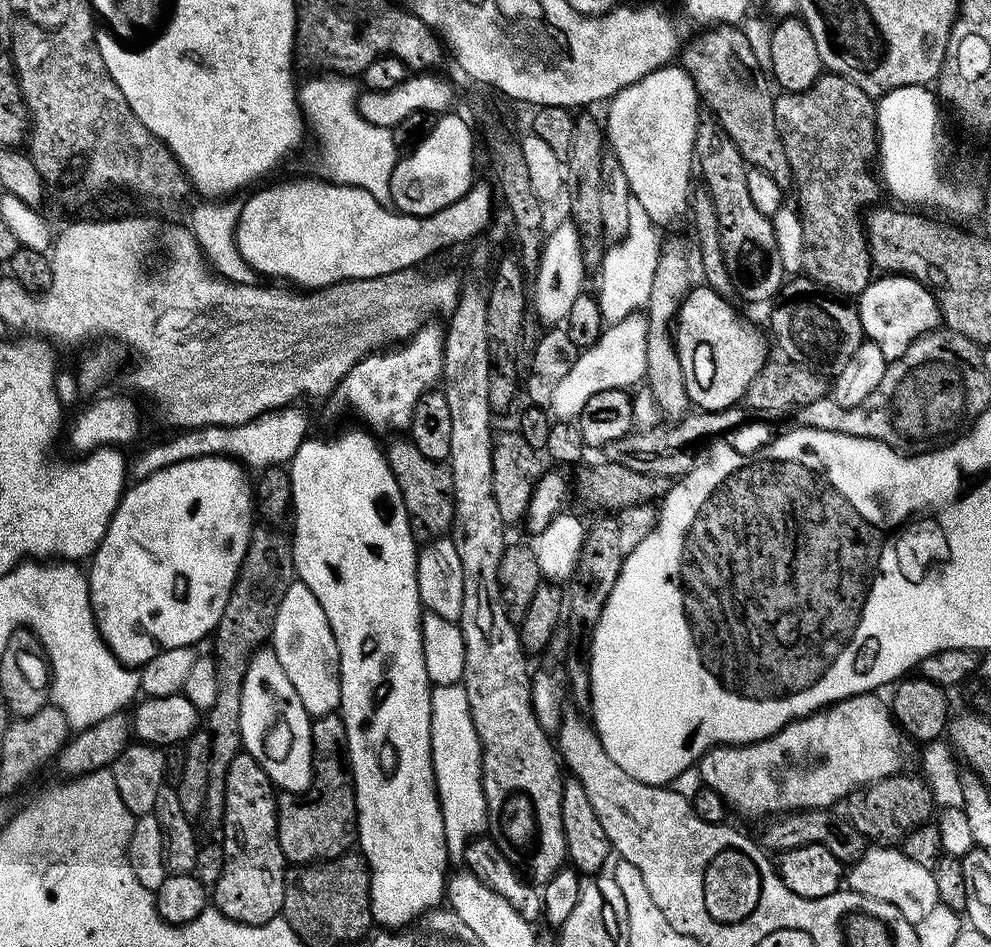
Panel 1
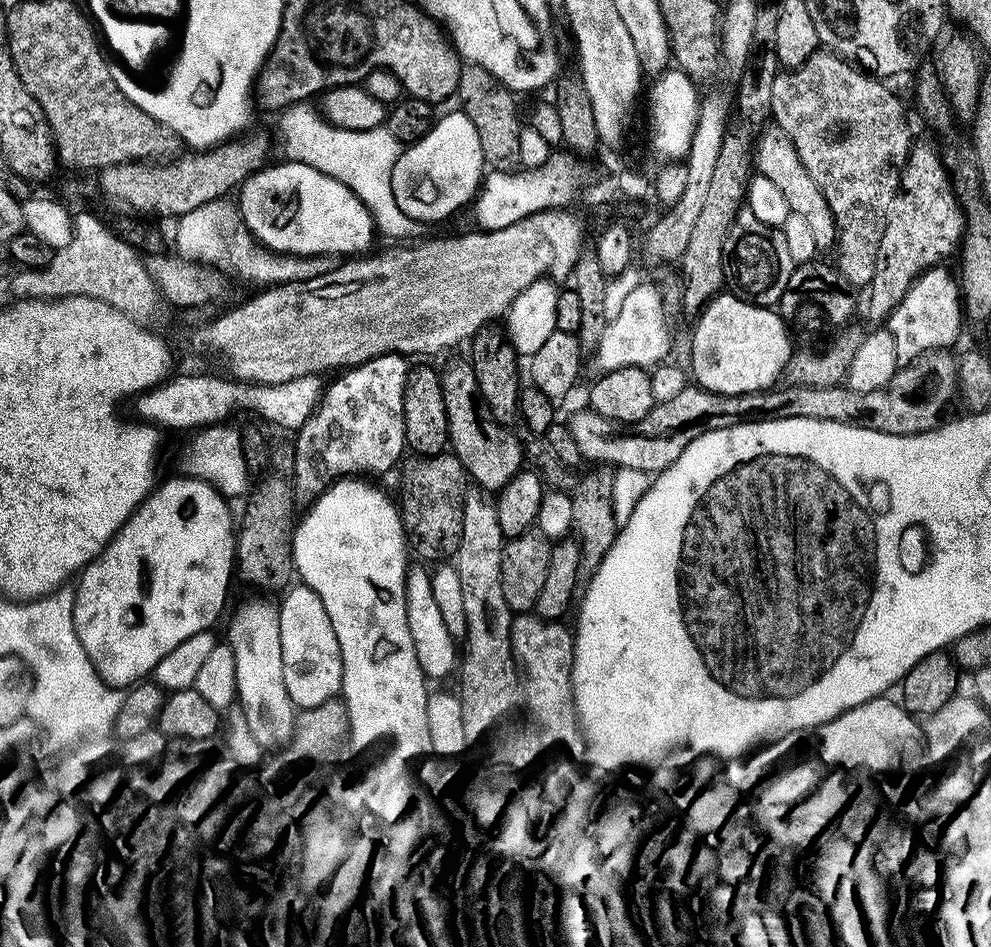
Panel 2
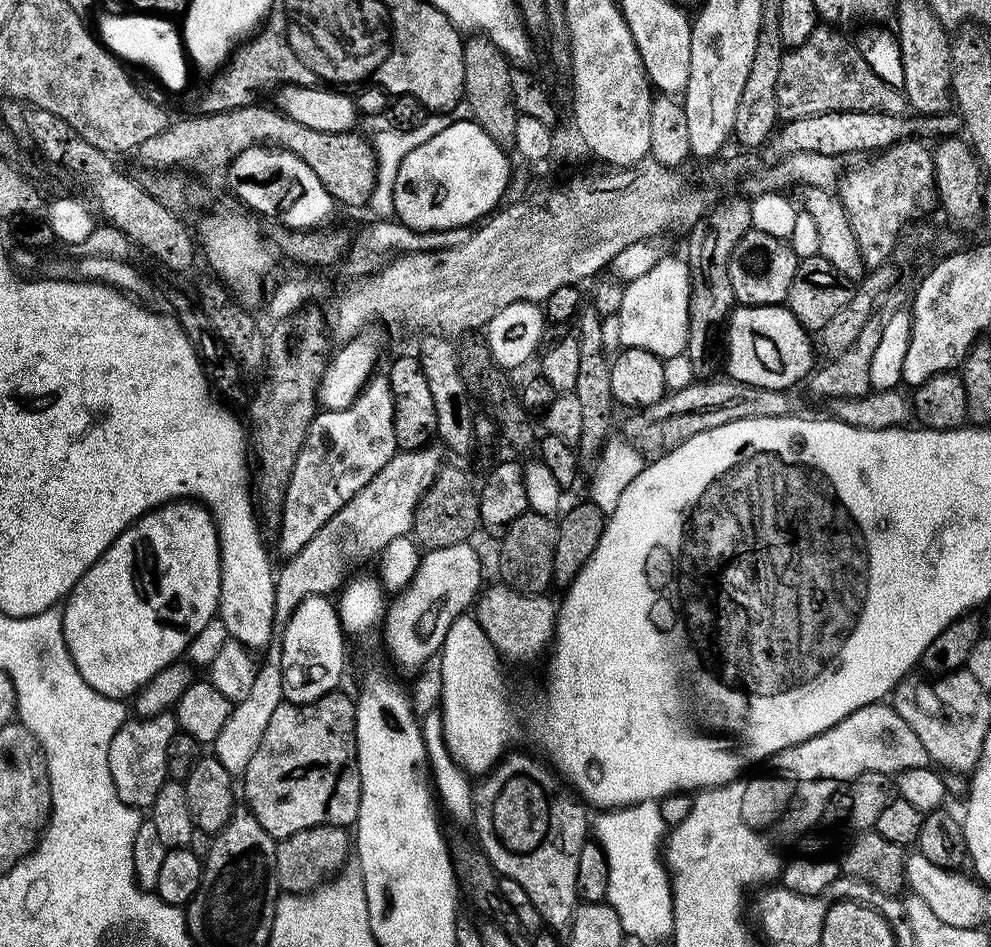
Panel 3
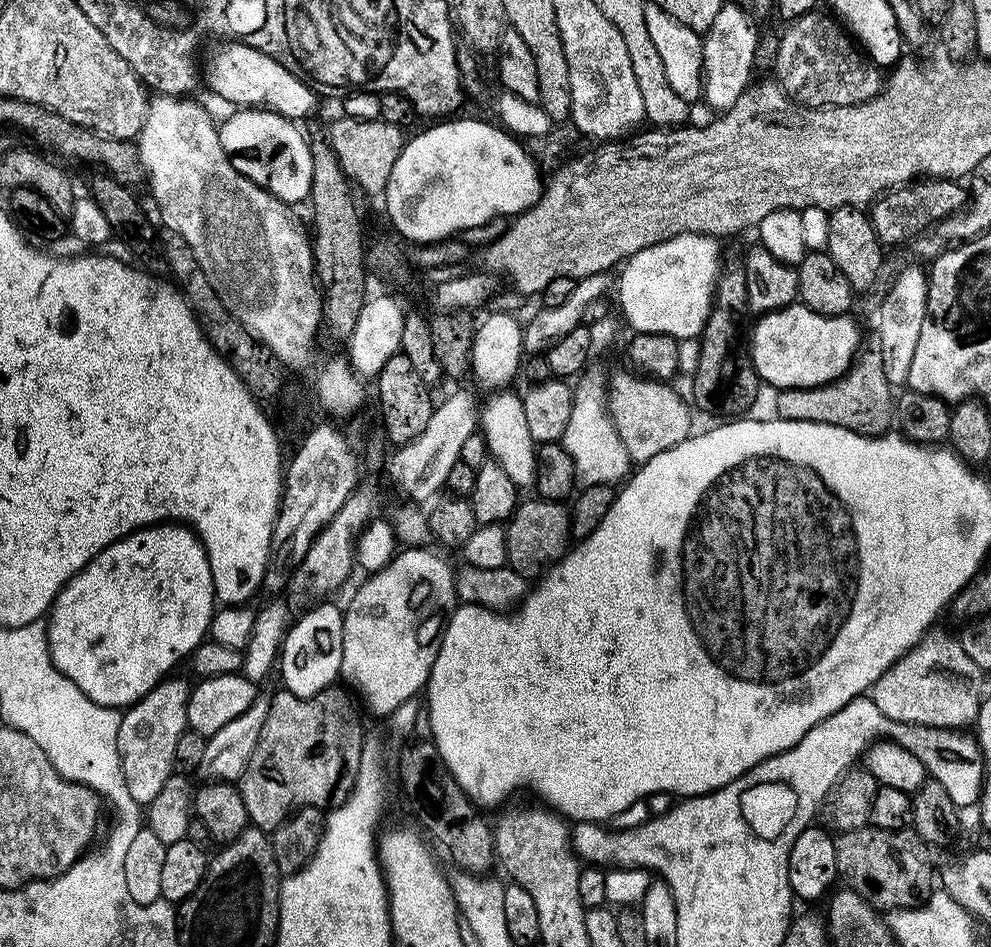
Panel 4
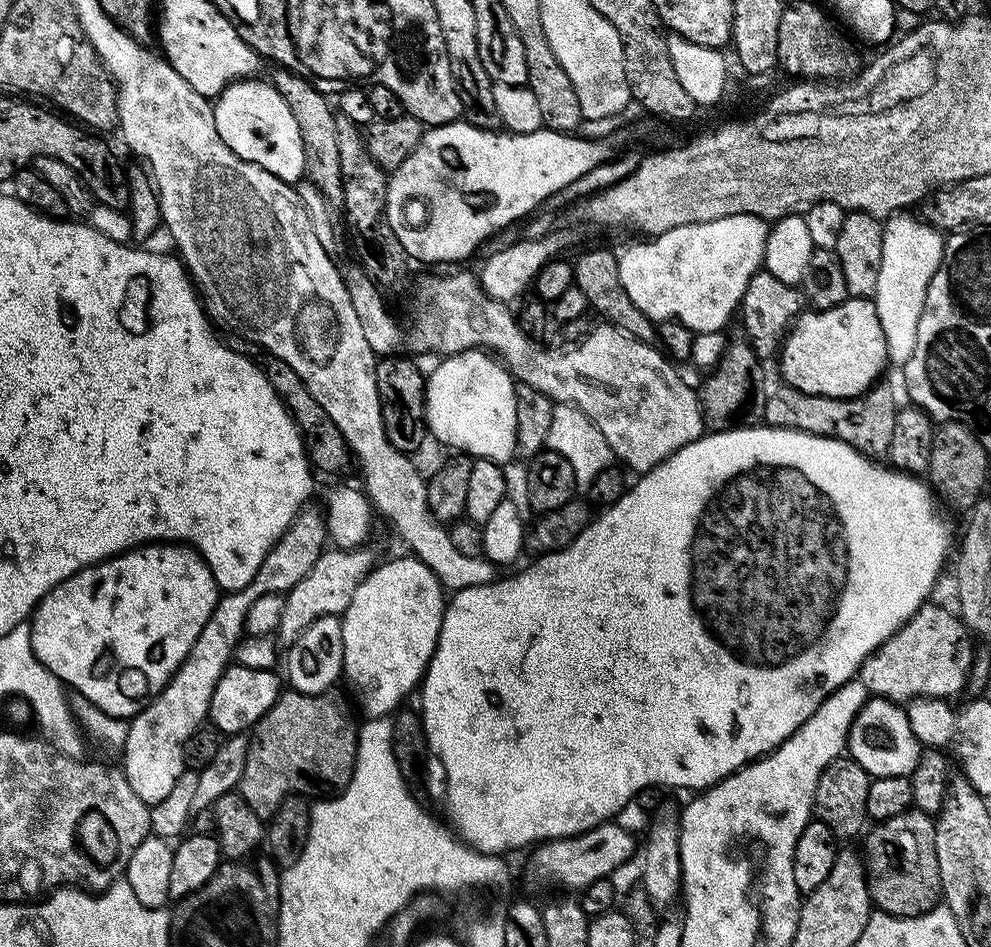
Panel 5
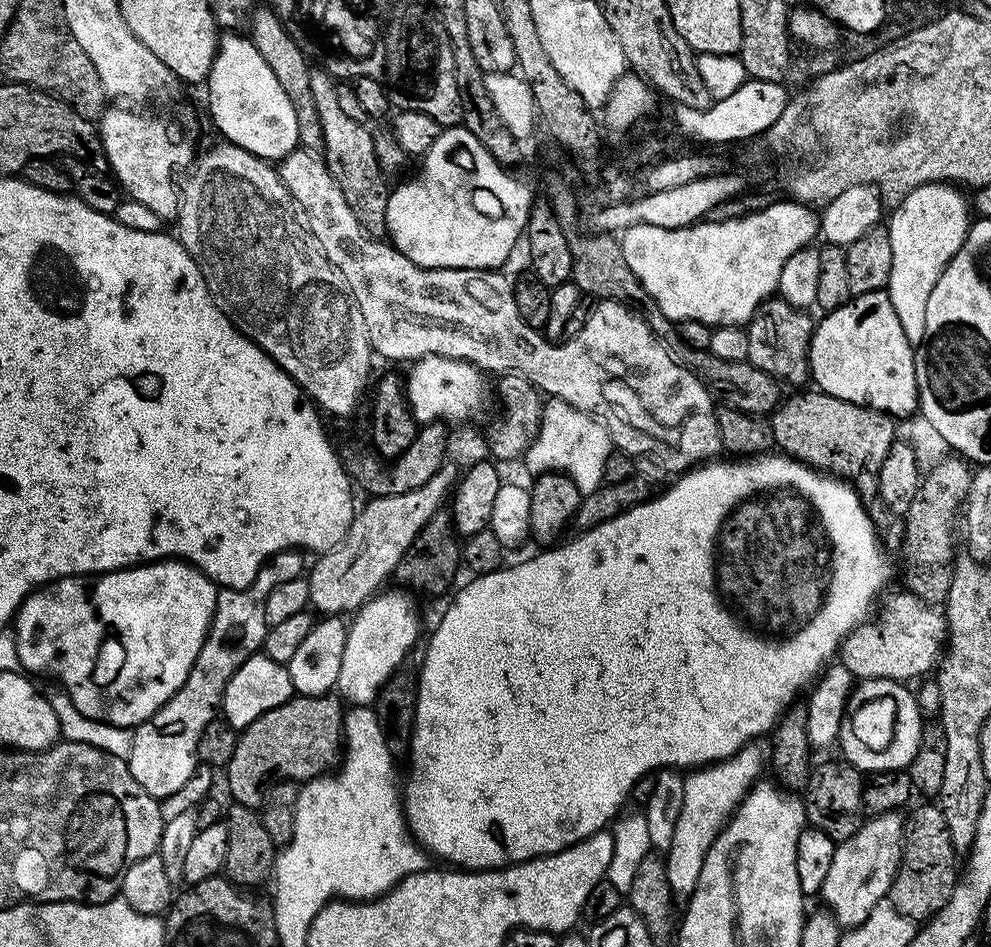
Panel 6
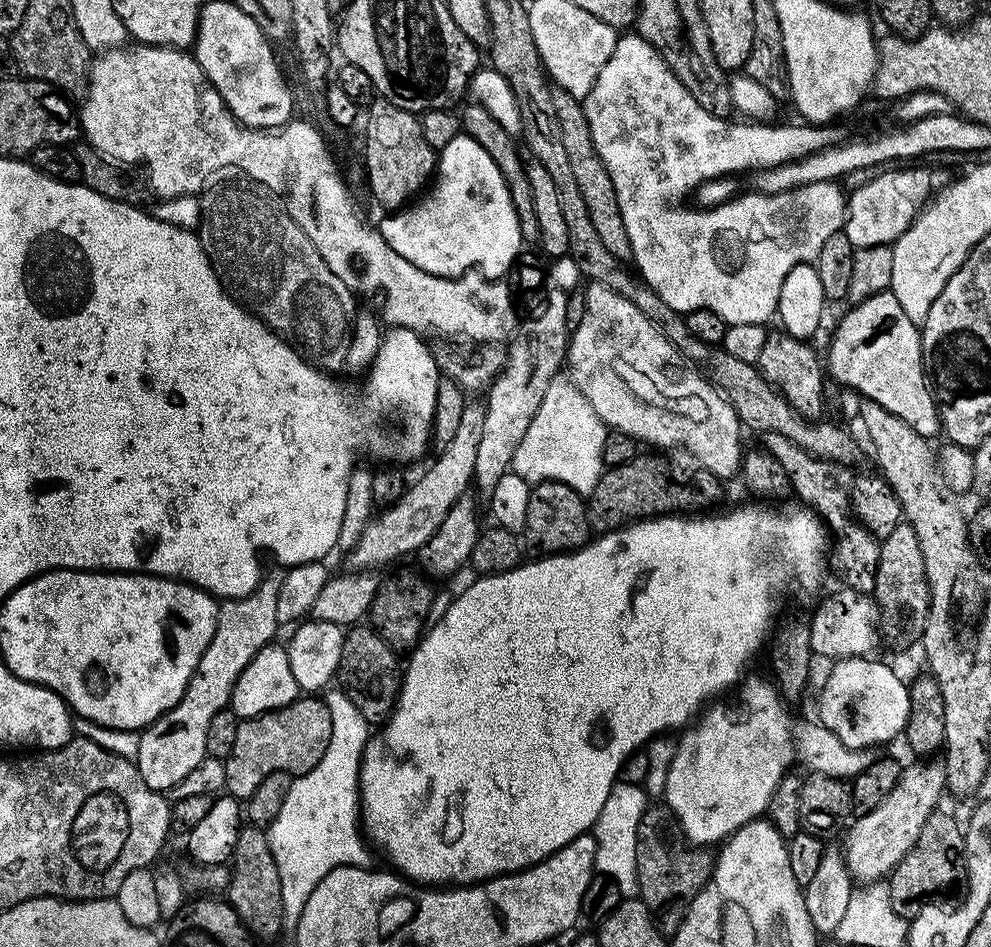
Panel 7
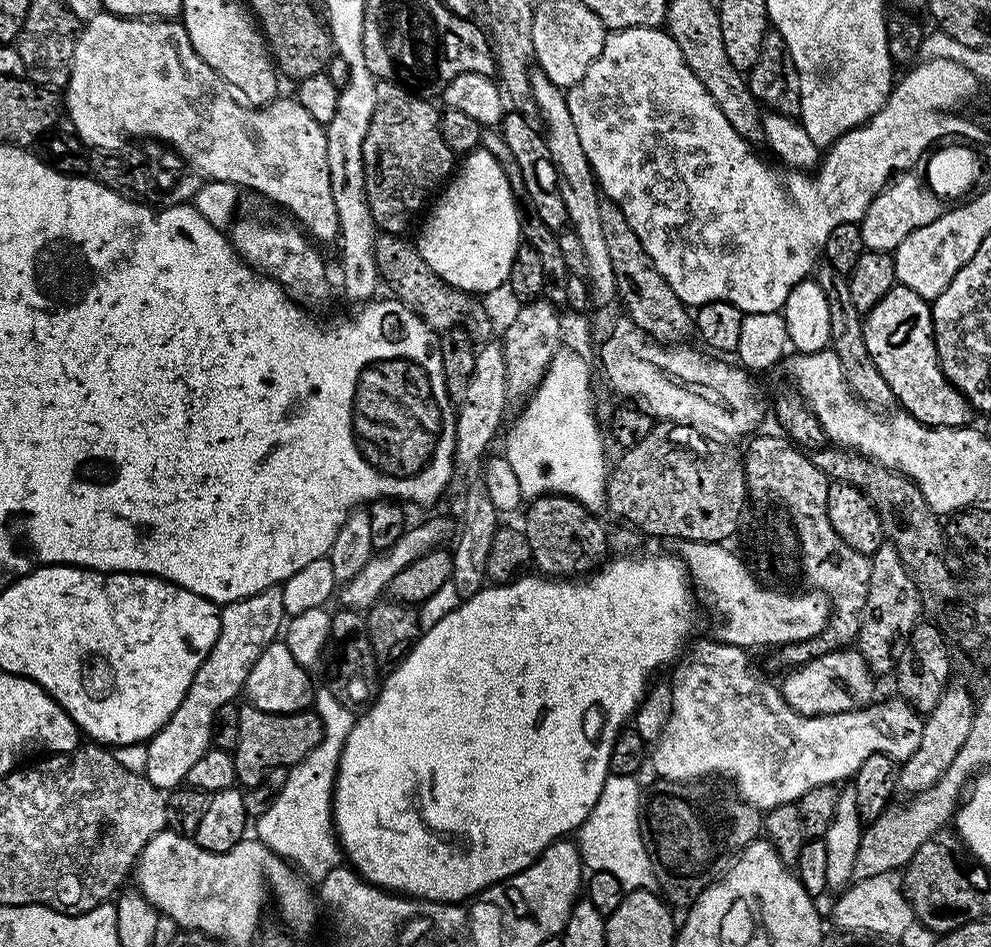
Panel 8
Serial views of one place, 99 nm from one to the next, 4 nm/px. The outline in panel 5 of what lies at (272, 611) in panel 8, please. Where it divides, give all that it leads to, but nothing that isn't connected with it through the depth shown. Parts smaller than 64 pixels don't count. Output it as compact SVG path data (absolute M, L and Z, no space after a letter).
M308 506L299 512L282 538L278 538L278 542L266 554L252 581L241 592L224 592L217 599L212 616L206 626L202 626L202 634L198 634L190 654L180 663L180 669L168 679L168 685L147 701L139 714L131 717L122 747L122 771L130 782L130 790L134 790L142 802L150 806L162 802L162 798L174 790L174 782L178 782L183 774L186 767L184 747L199 730L200 723L208 720L214 686L218 686L218 678L222 678L224 671L233 663L236 648L246 635L244 623L246 614L250 614L250 606L254 606L262 594L287 594L297 586L302 578L310 574L319 556L326 551L328 539L328 525L323 511L315 512L312 506Z

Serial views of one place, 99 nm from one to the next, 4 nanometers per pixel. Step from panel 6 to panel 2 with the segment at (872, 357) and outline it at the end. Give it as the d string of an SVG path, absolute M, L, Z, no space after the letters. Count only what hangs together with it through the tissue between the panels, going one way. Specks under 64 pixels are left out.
M727 290L721 291L720 295L715 296L705 308L701 308L700 315L695 317L693 324L696 325L692 328L690 376L707 392L717 392L723 396L741 396L771 389L783 377L784 368L794 351L794 345L788 341L790 329L780 317L779 311L762 304L751 304L745 300L739 300Z

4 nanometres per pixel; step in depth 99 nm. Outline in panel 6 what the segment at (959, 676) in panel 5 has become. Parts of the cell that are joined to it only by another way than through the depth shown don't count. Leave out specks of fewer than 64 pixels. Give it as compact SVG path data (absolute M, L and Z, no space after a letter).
M906 590L899 591L893 596L885 595L879 601L875 615L858 625L840 645L839 663L850 670L852 677L912 682L908 680L924 676L928 671L931 673L937 667L946 636L946 621L935 607L925 606Z

